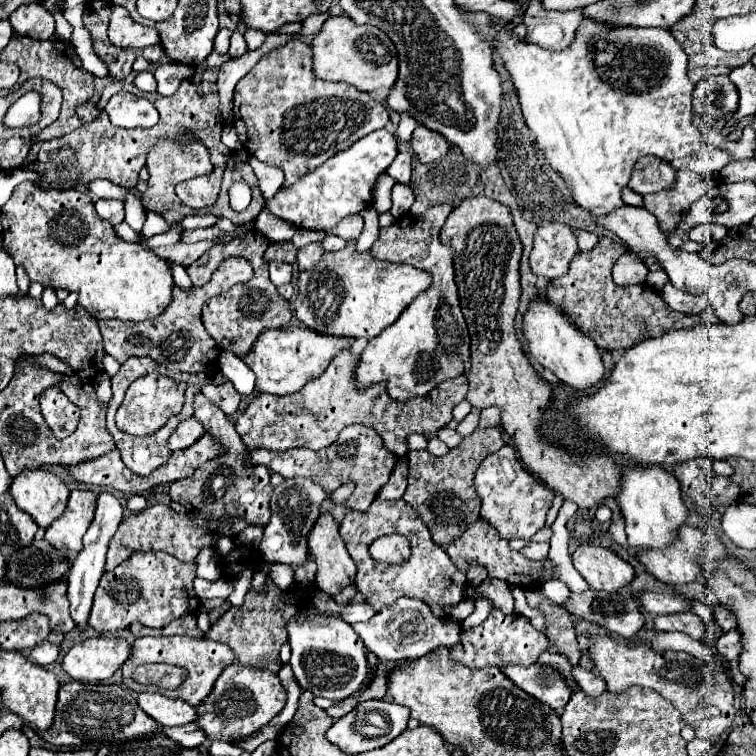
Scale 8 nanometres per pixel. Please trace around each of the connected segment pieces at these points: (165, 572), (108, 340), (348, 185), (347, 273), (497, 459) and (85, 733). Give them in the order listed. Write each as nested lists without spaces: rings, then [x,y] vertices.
[[[136,552],[112,572],[102,574],[88,626],[100,634],[124,630],[132,622],[140,622],[148,628],[164,628],[196,606],[192,590],[194,576],[196,562],[180,562],[164,552]]]
[[[226,258],[216,268],[210,282],[206,282],[204,286],[194,286],[192,290],[174,286],[172,302],[168,304],[168,310],[164,310],[164,314],[160,314],[148,322],[120,322],[118,318],[100,320],[98,326],[100,326],[102,338],[104,338],[104,350],[110,356],[114,356],[120,364],[126,362],[130,356],[150,356],[152,360],[166,366],[168,370],[198,374],[198,372],[206,370],[210,364],[218,362],[218,358],[212,360],[212,356],[208,358],[210,362],[200,360],[198,352],[202,352],[202,350],[198,350],[198,348],[220,348],[220,346],[216,346],[214,338],[202,326],[202,318],[200,318],[202,304],[208,298],[220,294],[222,290],[228,290],[238,282],[248,282],[250,278],[252,278],[252,266],[248,266],[248,262],[244,262],[244,258]]]
[[[386,128],[374,130],[372,134],[366,134],[364,138],[354,142],[348,150],[328,158],[328,162],[318,166],[314,172],[308,172],[290,188],[278,190],[276,196],[266,202],[266,206],[272,214],[292,222],[298,228],[330,234],[342,218],[358,214],[372,204],[372,186],[376,178],[392,164],[396,154],[398,148],[394,134],[390,134]]]
[[[348,242],[344,250],[326,252],[316,268],[298,272],[294,310],[304,326],[322,334],[370,340],[392,326],[404,308],[428,286],[432,286],[432,274],[426,270],[382,262],[372,258],[370,252],[356,254],[354,242]]]
[[[502,446],[498,452],[486,456],[482,460],[482,464],[476,470],[476,492],[482,500],[482,518],[488,520],[490,526],[494,526],[500,534],[500,538],[504,540],[530,540],[544,524],[546,524],[546,514],[552,506],[554,500],[554,492],[546,486],[542,486],[542,482],[536,482],[536,478],[522,466],[520,458],[516,456],[516,450],[512,446]]]
[[[68,682],[58,692],[58,704],[56,704],[56,716],[54,716],[52,728],[40,736],[54,746],[98,750],[100,746],[110,746],[116,742],[132,740],[136,736],[154,734],[156,730],[160,730],[162,734],[168,734],[168,738],[176,740],[186,748],[194,748],[204,742],[204,732],[196,728],[194,722],[184,724],[180,728],[160,728],[156,720],[152,720],[144,710],[140,710],[136,696],[118,684],[92,686],[82,682]]]

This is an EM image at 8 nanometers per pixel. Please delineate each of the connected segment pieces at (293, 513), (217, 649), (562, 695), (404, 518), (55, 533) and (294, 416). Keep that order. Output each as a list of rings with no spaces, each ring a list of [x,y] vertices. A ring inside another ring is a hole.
[[[288,478],[278,488],[274,488],[274,494],[270,500],[272,518],[266,524],[264,538],[258,548],[260,556],[270,564],[274,564],[274,562],[304,564],[306,558],[310,556],[308,546],[306,546],[306,536],[320,514],[320,504],[324,498],[326,498],[326,492],[320,490],[320,486],[316,486],[308,478]]]
[[[144,636],[144,638],[136,638],[132,644],[132,658],[128,658],[128,662],[124,662],[122,666],[122,674],[124,674],[124,684],[134,690],[134,692],[146,692],[146,690],[156,690],[154,686],[144,686],[138,682],[132,682],[132,672],[136,666],[146,664],[146,662],[166,662],[166,664],[178,664],[184,666],[188,670],[188,678],[170,692],[172,698],[180,698],[186,700],[188,704],[196,706],[200,704],[212,690],[214,680],[218,678],[218,674],[230,666],[234,662],[234,654],[230,650],[228,644],[222,642],[214,642],[214,640],[204,640],[204,638],[188,638],[188,636]]]
[[[540,664],[532,666],[506,666],[504,674],[516,682],[518,688],[548,704],[554,710],[562,710],[570,700],[570,688],[552,668],[544,668]]]
[[[376,498],[372,502],[372,506],[364,512],[350,510],[344,516],[344,520],[340,522],[340,536],[346,542],[346,548],[358,566],[356,586],[364,594],[366,604],[370,604],[374,608],[374,612],[382,610],[384,606],[390,606],[392,602],[396,602],[396,598],[408,596],[408,598],[420,598],[422,602],[428,602],[428,606],[430,606],[432,614],[436,614],[436,618],[450,618],[446,608],[456,606],[458,602],[462,602],[466,598],[464,594],[466,594],[468,582],[466,582],[464,574],[460,570],[456,570],[456,566],[448,558],[446,550],[432,542],[428,528],[418,518],[418,514],[412,510],[412,506],[408,506],[404,500],[388,502],[388,500]],[[388,532],[402,534],[410,540],[412,556],[408,562],[404,562],[400,566],[384,566],[384,564],[378,564],[372,560],[372,556],[368,554],[368,546],[372,544],[372,540],[376,540],[378,536],[384,536]]]
[[[72,490],[64,514],[48,526],[44,540],[60,550],[82,548],[82,536],[86,534],[96,510],[96,494],[90,490]]]
[[[342,350],[316,380],[310,380],[304,386],[304,390],[300,390],[300,392],[292,394],[292,396],[258,394],[250,402],[250,406],[240,414],[240,418],[236,420],[236,432],[240,434],[240,438],[246,444],[246,448],[248,450],[258,450],[258,448],[266,448],[266,450],[288,450],[288,448],[320,450],[320,448],[326,448],[332,442],[336,442],[336,438],[342,432],[342,428],[346,428],[350,424],[364,424],[368,428],[374,428],[380,434],[380,438],[384,440],[384,446],[392,454],[406,456],[406,452],[408,452],[408,448],[406,448],[408,434],[414,434],[414,432],[418,432],[418,434],[434,434],[440,426],[446,426],[452,420],[452,408],[466,398],[466,390],[468,390],[466,374],[462,374],[460,378],[442,382],[440,386],[436,386],[424,398],[414,398],[414,400],[408,400],[408,402],[392,400],[388,396],[384,384],[376,384],[376,386],[372,386],[368,390],[356,390],[356,386],[354,386],[356,362],[358,362],[358,358],[352,356],[350,350]]]

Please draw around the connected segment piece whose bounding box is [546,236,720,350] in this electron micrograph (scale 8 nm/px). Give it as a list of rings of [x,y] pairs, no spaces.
[[[602,236],[590,252],[578,252],[570,264],[570,270],[548,284],[546,298],[554,304],[562,304],[572,322],[588,334],[602,350],[626,350],[646,338],[660,336],[672,328],[692,328],[696,324],[720,322],[710,310],[698,316],[686,316],[676,310],[668,310],[668,304],[650,284],[616,286],[612,282],[612,266],[626,252],[624,244],[614,238]]]

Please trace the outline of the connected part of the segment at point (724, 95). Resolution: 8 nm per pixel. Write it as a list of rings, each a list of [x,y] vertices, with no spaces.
[[[708,76],[696,84],[692,106],[694,112],[714,124],[714,120],[738,108],[738,90],[728,76]]]

